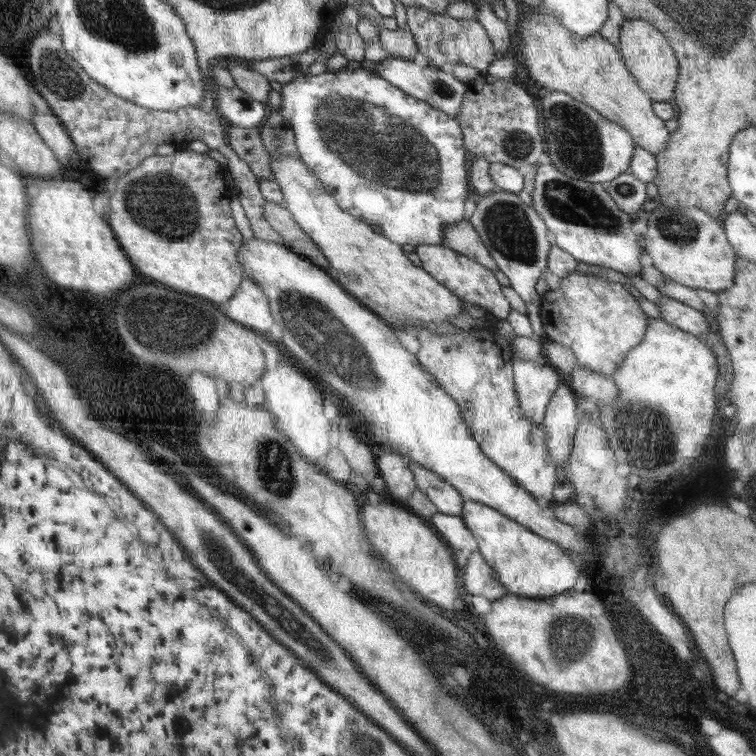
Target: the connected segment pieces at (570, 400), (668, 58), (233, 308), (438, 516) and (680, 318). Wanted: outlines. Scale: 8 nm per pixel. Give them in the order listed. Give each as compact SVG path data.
M569 382L560 383L547 404L543 420L548 434L548 454L551 454L559 471L563 470L564 464L568 464L572 454L573 436L580 421L576 394Z
M624 20L620 26L620 52L628 70L638 80L639 86L654 101L667 101L675 97L675 89L679 80L679 58L674 48L664 38L660 29L644 20Z
M243 279L235 296L222 304L220 310L224 310L224 314L228 314L230 318L236 318L236 322L242 326L257 330L262 335L271 336L273 333L275 318L272 316L268 297L263 288L252 279Z
M438 512L433 514L429 521L432 522L433 528L443 535L448 546L452 546L453 549L469 550L472 553L478 550L478 543L461 516Z
M662 295L655 303L660 310L660 319L699 337L706 333L710 324L702 311L696 310L679 300Z

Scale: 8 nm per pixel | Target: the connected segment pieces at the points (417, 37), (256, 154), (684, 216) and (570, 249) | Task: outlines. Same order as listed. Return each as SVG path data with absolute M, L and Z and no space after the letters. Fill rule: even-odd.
M419 7L406 8L407 26L412 31L414 41L418 51L428 58L428 64L434 67L444 66L446 62L450 64L462 63L472 68L477 68L485 72L491 62L497 56L487 30L476 20L458 20L457 18L447 17L442 14L435 14Z
M228 126L225 137L232 150L249 164L250 170L258 178L273 179L269 167L271 155L264 146L258 129Z
M662 204L650 213L648 230L642 239L654 266L674 282L690 288L705 288L710 292L729 289L734 282L736 270L735 247L726 235L720 222L700 207L667 207Z
M552 162L541 163L536 168L534 191L529 195L540 218L552 229L556 244L576 261L605 266L626 274L640 275L640 236L632 230L627 212L620 210L602 183L570 178Z

